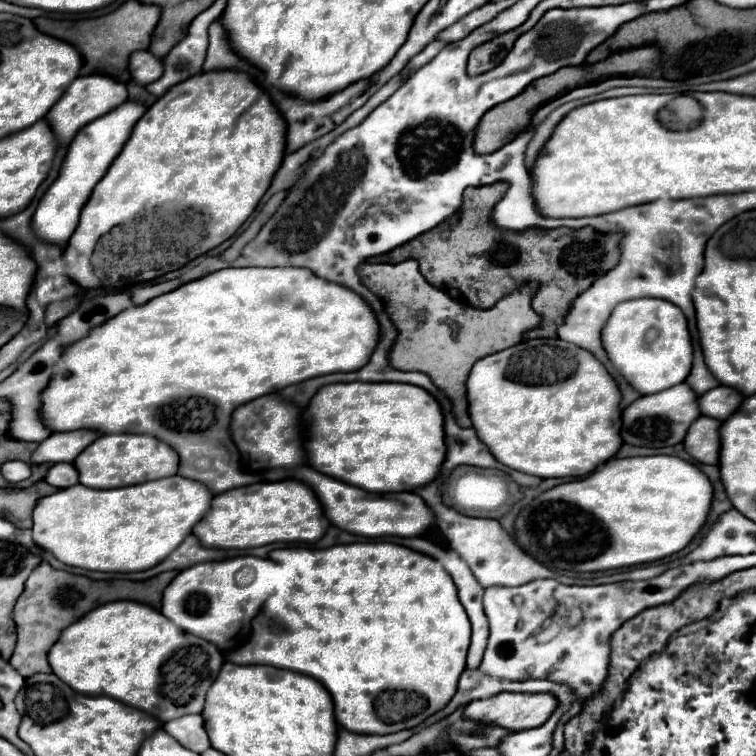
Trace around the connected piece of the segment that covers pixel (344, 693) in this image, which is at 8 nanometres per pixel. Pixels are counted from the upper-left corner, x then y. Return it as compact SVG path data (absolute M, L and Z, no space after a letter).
M356 542L356 544L338 544L330 548L282 548L272 550L270 560L277 563L278 570L274 570L272 576L272 596L264 602L264 608L260 614L252 620L252 636L246 642L246 646L230 652L226 658L234 664L266 664L274 668L286 668L292 672L300 672L306 676L316 678L324 684L324 688L332 694L334 706L336 706L336 722L338 726L358 732L358 734L394 734L400 730L410 730L420 726L426 718L442 710L454 696L458 676L466 668L466 652L470 646L470 620L456 596L456 586L450 578L450 574L442 568L442 564L426 554L414 552L406 546L398 546L392 542Z

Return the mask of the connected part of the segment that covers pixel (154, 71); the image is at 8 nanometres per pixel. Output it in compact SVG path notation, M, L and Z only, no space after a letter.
M134 52L130 56L128 70L130 70L132 80L140 86L146 86L146 84L158 80L164 72L162 62L158 58L154 58L150 52Z

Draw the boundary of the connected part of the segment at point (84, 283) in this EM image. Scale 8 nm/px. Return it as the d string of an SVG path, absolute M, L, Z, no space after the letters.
M206 72L200 76L194 76L192 80L184 80L182 84L176 84L166 92L166 96L158 98L146 114L138 120L134 126L134 132L114 164L108 168L106 176L96 184L88 204L82 208L80 224L74 232L74 236L68 240L68 246L64 250L64 262L66 262L66 276L80 288L80 290L90 290L90 288L122 288L122 286L132 286L138 282L148 282L156 276L164 276L166 272L178 270L190 260L198 258L200 254L216 248L224 240L236 234L236 230L248 220L248 216L254 212L258 200L264 196L264 192L270 186L270 180L274 172L278 170L282 158L284 158L284 134L286 134L286 124L278 110L272 106L270 98L262 94L262 90L242 72Z

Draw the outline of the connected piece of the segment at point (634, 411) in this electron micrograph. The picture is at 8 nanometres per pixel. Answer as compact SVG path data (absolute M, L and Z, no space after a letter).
M686 382L676 384L674 388L656 392L654 396L642 396L622 412L622 438L634 446L674 446L680 444L694 420L698 420L698 394L690 392Z

